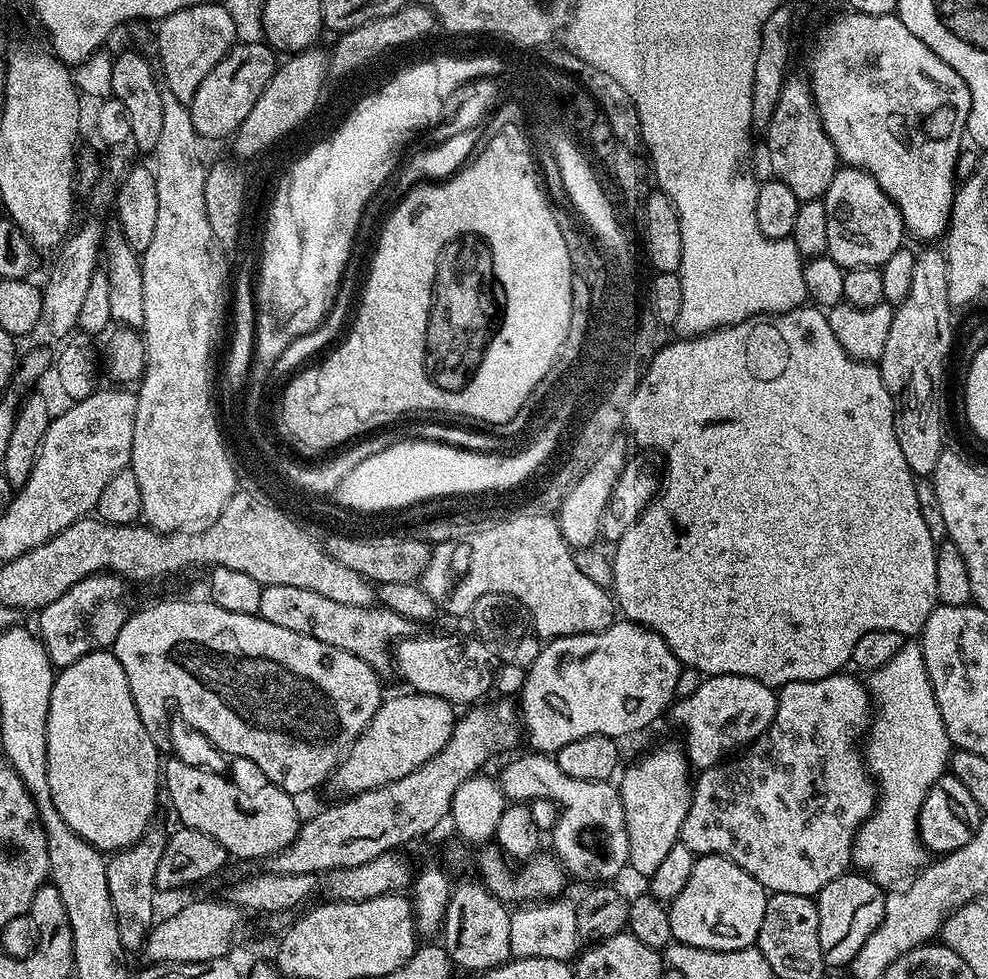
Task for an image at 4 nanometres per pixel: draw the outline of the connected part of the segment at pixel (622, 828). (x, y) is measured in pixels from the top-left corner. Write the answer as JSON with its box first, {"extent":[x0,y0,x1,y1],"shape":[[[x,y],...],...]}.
{"extent":[498,751,630,882],"shape":[[[525,751],[525,756],[512,760],[498,775],[499,788],[505,797],[512,802],[531,802],[538,798],[546,798],[556,803],[558,809],[556,824],[552,827],[551,851],[554,853],[565,873],[576,880],[592,880],[588,882],[612,882],[620,871],[628,868],[630,854],[630,838],[626,834],[626,816],[622,810],[620,790],[615,783],[582,782],[578,778],[570,778],[570,774],[562,774],[562,766],[551,755],[543,752]]]}

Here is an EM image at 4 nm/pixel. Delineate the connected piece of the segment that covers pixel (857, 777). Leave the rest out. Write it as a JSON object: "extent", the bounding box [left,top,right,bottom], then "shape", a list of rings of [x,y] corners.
{"extent":[679,675,878,898],"shape":[[[844,675],[827,676],[821,680],[790,682],[778,689],[774,718],[767,730],[747,745],[735,758],[716,764],[713,768],[703,769],[695,777],[690,810],[686,814],[686,822],[682,822],[679,843],[685,844],[697,856],[725,856],[727,860],[742,866],[742,870],[746,870],[746,874],[750,874],[750,878],[757,880],[769,893],[802,894],[816,898],[827,884],[834,882],[834,878],[843,876],[849,871],[852,864],[852,839],[856,837],[856,831],[864,825],[866,818],[876,809],[878,789],[858,747],[858,741],[867,733],[868,726],[872,723],[874,711],[872,697],[869,696],[863,679],[855,680],[852,676]]]}

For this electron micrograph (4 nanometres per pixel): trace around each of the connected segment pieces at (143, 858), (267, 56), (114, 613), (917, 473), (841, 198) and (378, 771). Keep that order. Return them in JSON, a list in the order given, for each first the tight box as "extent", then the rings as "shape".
[{"extent":[106,830,165,953],"shape":[[[148,830],[137,844],[131,844],[128,848],[113,852],[107,857],[106,882],[110,890],[114,918],[118,922],[118,938],[125,953],[139,953],[148,940],[148,932],[154,923],[152,899],[158,895],[156,871],[165,843],[165,833]]]},{"extent":[190,43,278,137],"shape":[[[237,43],[225,54],[222,62],[218,62],[218,66],[210,70],[210,74],[202,78],[202,86],[198,86],[190,105],[192,121],[201,137],[231,137],[246,118],[246,114],[250,114],[254,102],[258,102],[258,94],[266,90],[270,78],[276,73],[278,56],[267,43],[259,43]]]},{"extent":[38,574,128,670],"shape":[[[101,574],[91,576],[66,590],[62,598],[54,598],[50,606],[39,609],[40,628],[38,635],[53,669],[59,670],[78,662],[91,652],[111,649],[116,643],[118,632],[128,621],[128,588],[123,576]]]},{"extent":[878,246,954,477],"shape":[[[924,246],[916,252],[914,278],[910,282],[910,294],[899,301],[894,311],[894,322],[890,322],[890,338],[886,338],[886,350],[878,362],[880,377],[896,407],[894,430],[898,434],[898,446],[906,457],[913,477],[931,477],[938,458],[946,451],[944,444],[944,363],[952,348],[952,315],[954,309],[948,302],[948,260],[936,246]]]},{"extent":[822,167,906,268],"shape":[[[841,167],[822,199],[826,206],[827,255],[841,268],[882,266],[886,258],[890,258],[890,254],[897,252],[905,243],[906,229],[898,206],[870,173],[860,168]]]},{"extent":[330,692,458,797],"shape":[[[412,692],[408,696],[392,696],[381,703],[380,709],[370,718],[363,734],[357,738],[344,754],[335,772],[330,777],[330,785],[336,792],[344,792],[345,797],[356,796],[386,786],[398,778],[406,778],[418,766],[422,766],[446,742],[458,719],[458,712],[448,701],[437,696],[427,696]]]}]

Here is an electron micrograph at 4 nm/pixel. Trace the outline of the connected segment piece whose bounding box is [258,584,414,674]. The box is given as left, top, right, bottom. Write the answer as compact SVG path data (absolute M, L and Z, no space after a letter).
M263 585L262 606L258 615L266 622L274 622L274 626L286 626L286 630L294 630L298 634L318 638L318 642L338 646L362 658L362 662L380 674L384 674L393 663L394 656L390 649L414 628L413 621L389 608L346 606L346 602L333 602L330 598L322 598L322 594L314 594L314 590L298 586Z

